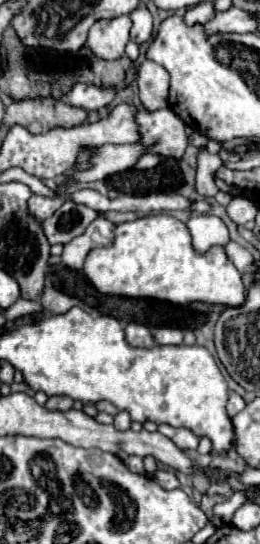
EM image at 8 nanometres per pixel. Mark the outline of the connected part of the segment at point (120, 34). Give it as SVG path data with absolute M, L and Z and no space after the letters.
M118 16L118 18L112 18L112 20L98 20L98 22L90 28L86 46L88 46L98 58L116 60L116 58L120 58L120 56L124 54L124 46L126 46L126 42L130 40L130 38L128 38L130 26L132 26L132 20L130 20L128 16Z

